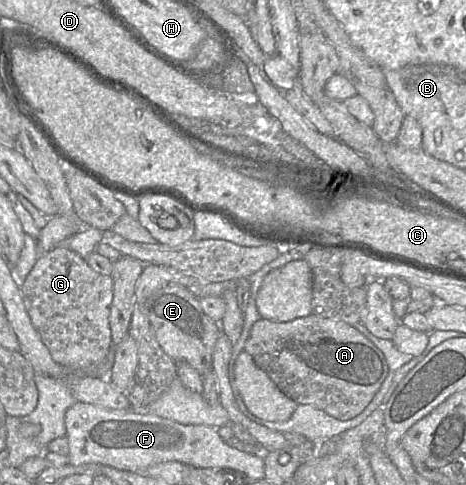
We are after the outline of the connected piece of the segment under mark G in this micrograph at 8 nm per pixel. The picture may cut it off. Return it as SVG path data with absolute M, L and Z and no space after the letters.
M55 247L39 257L20 289L31 322L57 364L74 375L98 378L100 373L108 372L112 275L94 271L84 258L68 248Z

